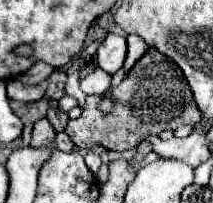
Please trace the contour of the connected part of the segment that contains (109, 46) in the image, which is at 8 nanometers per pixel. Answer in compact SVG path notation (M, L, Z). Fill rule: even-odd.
M107 34L107 38L97 48L99 68L105 70L107 74L115 74L123 66L125 56L127 56L127 42L119 34Z

